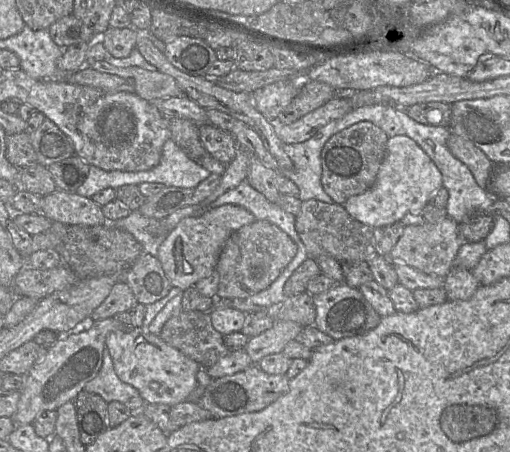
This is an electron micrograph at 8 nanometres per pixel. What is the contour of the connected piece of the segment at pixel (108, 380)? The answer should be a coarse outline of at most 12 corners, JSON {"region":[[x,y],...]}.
{"region":[[103,351],[98,375],[84,388],[107,403],[124,403],[139,391],[116,374],[110,351]]}

